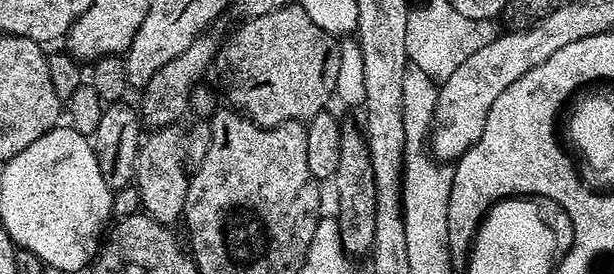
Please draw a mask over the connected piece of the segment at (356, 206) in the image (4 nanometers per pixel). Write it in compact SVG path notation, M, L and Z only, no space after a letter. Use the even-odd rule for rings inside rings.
M348 122L342 124L340 162L332 178L334 192L338 195L338 229L344 250L351 258L362 258L371 251L376 238L376 178L372 174L372 158L366 145L363 129Z

